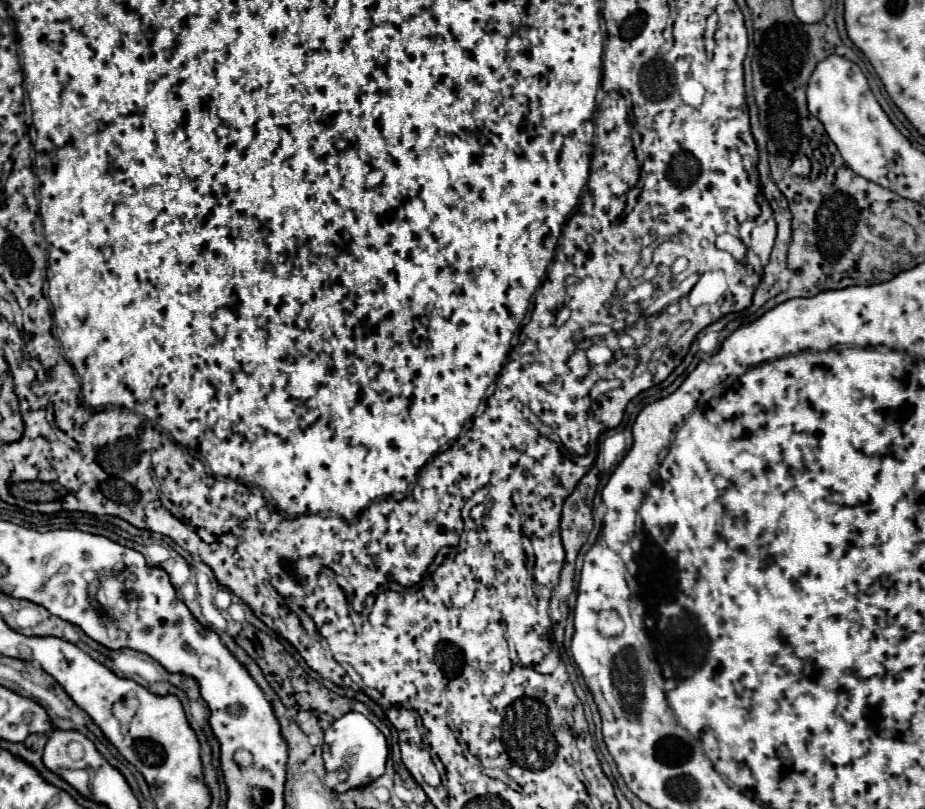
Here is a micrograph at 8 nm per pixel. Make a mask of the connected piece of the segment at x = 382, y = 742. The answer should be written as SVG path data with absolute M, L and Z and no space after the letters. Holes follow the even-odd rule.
M347 713L343 717L339 717L327 731L325 731L325 743L323 743L323 761L325 761L325 769L327 773L339 769L339 767L347 767L349 771L349 779L341 785L335 785L333 791L337 793L345 793L345 791L353 791L353 789L361 789L365 785L369 785L371 781L379 779L385 773L385 763L387 763L387 755L389 755L389 747L387 747L387 739L385 735L361 713ZM353 751L355 759L351 765L347 765L343 761L345 753Z

